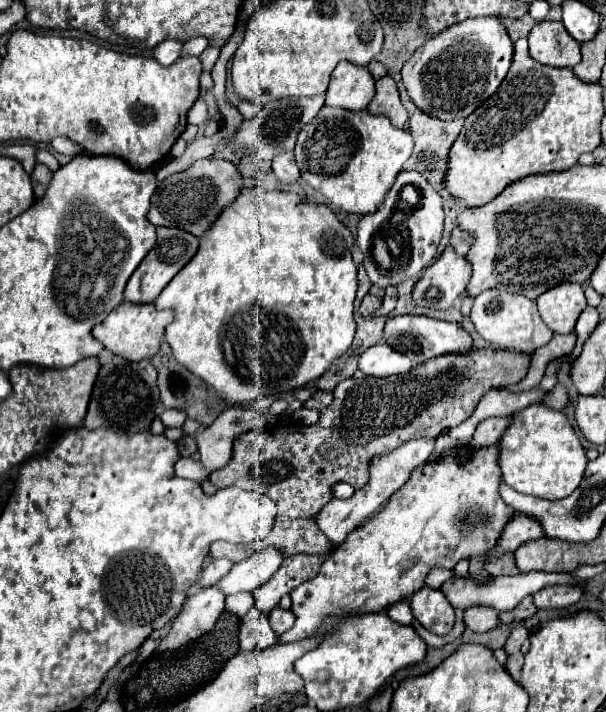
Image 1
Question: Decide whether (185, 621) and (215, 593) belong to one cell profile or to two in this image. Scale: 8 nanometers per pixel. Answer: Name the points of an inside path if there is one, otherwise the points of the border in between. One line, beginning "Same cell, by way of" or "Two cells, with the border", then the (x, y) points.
Same cell, by way of (201, 602)

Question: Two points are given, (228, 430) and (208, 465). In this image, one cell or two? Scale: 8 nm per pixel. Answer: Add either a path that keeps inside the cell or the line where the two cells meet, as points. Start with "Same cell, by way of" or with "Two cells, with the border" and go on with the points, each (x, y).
Same cell, by way of (212, 439)

